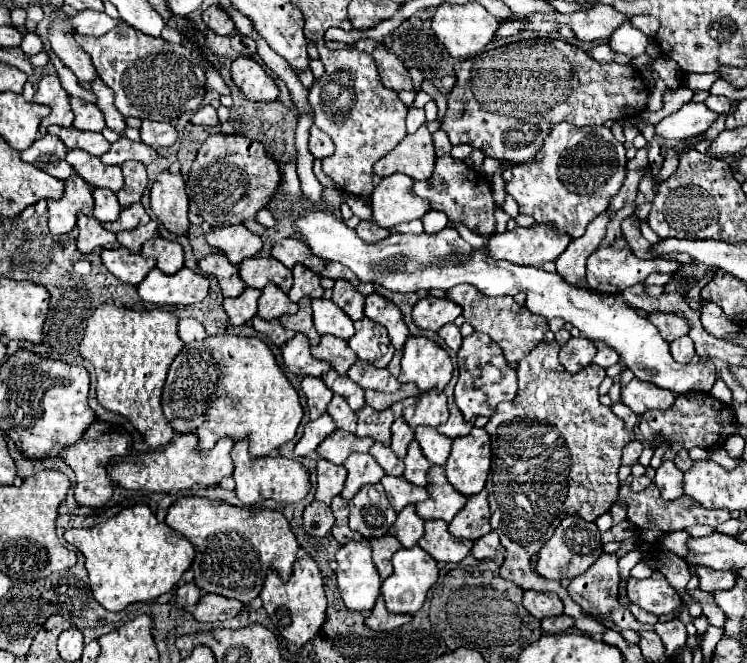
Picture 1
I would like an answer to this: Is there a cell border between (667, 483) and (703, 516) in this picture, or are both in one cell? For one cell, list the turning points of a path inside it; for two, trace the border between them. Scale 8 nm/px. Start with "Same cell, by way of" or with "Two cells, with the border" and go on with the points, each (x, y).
Two cells, with the border (653, 482), (658, 486), (661, 496), (666, 501), (676, 500), (683, 496)

